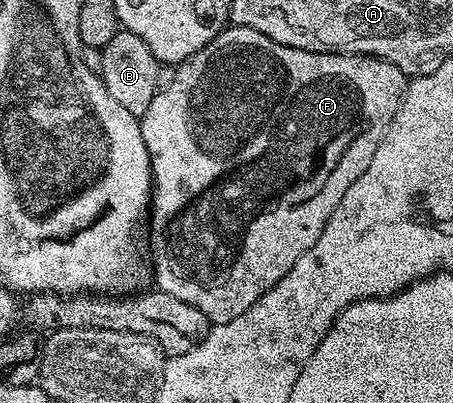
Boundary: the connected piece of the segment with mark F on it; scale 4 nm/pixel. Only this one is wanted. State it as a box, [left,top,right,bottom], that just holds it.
[139,26,407,324]

